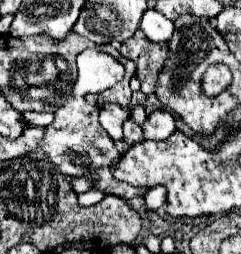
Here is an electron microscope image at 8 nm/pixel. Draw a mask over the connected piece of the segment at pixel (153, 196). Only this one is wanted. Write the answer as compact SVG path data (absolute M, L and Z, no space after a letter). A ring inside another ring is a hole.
M157 185L157 187L149 189L145 193L145 207L147 207L147 211L157 211L161 205L165 205L165 197L167 197L165 187Z

